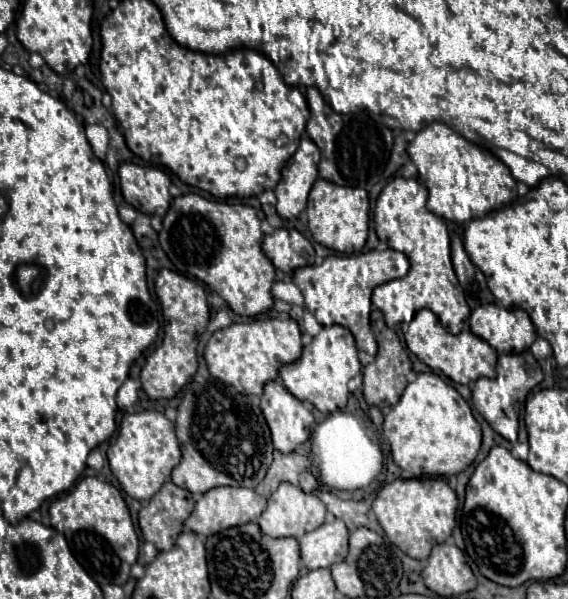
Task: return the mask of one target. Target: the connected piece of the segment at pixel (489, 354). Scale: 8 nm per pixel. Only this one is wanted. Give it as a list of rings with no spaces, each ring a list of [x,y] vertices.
[[[420,310],[414,320],[410,322],[408,332],[404,334],[405,345],[414,352],[424,364],[428,364],[432,370],[440,370],[450,380],[458,384],[468,384],[478,378],[494,378],[496,376],[496,363],[498,352],[482,338],[470,334],[468,330],[462,330],[460,334],[450,334],[444,330],[444,326],[438,322],[436,314],[430,310]]]

